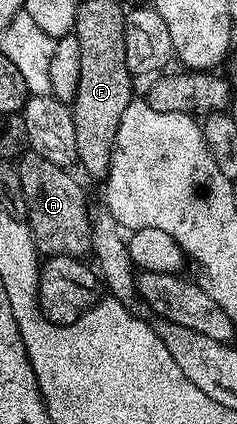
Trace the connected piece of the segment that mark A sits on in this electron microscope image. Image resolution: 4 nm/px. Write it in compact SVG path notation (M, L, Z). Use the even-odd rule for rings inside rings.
M24 153L18 158L17 164L23 188L22 204L27 205L25 222L39 253L47 257L82 258L83 249L85 253L91 236L88 201L82 187L67 174L68 170L64 166L36 153Z

